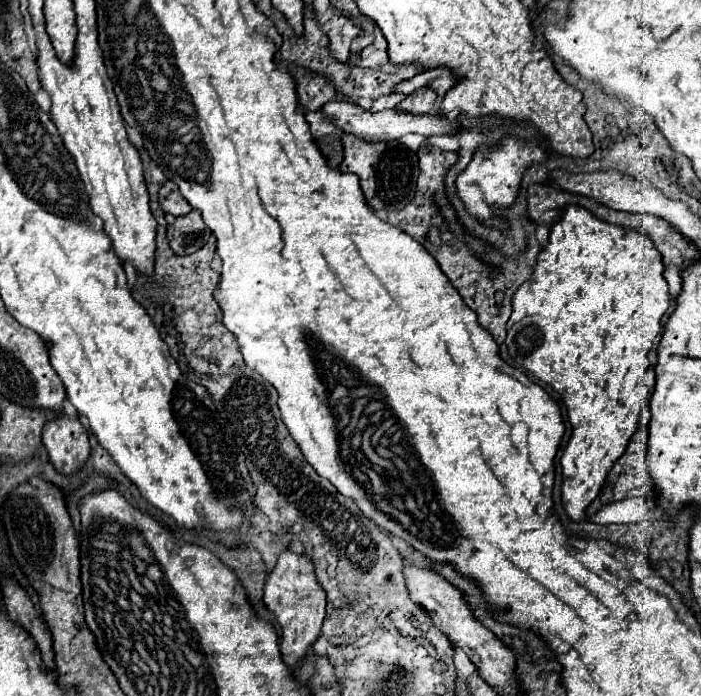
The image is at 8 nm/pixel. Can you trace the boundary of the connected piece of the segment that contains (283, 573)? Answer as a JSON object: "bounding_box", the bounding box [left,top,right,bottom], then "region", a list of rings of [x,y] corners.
{"bounding_box":[264,549,326,669],"region":[[[290,549],[280,553],[278,563],[264,585],[264,603],[276,615],[282,629],[282,659],[290,669],[296,669],[298,657],[302,657],[302,653],[306,653],[306,649],[310,649],[318,639],[326,609],[326,593],[316,579],[312,559],[308,555],[292,553]]]}

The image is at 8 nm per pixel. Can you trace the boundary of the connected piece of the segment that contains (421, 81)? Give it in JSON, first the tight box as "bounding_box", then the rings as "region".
{"bounding_box":[394,67,456,97],"region":[[[436,67],[432,71],[424,71],[418,73],[418,77],[412,77],[410,81],[402,81],[400,87],[396,87],[394,91],[402,91],[404,95],[410,95],[414,89],[420,89],[422,85],[430,85],[438,97],[444,97],[446,91],[456,83],[456,75],[452,73],[452,69],[448,67]]]}

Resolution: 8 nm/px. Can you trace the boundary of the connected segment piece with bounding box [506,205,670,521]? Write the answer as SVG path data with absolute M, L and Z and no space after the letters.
M566 205L562 211L560 221L556 221L550 229L548 235L548 245L538 253L536 257L536 265L534 265L534 273L528 281L524 281L518 291L512 297L512 315L508 319L508 337L506 337L506 345L510 349L512 359L522 365L524 369L528 369L530 373L534 373L540 381L548 383L554 391L560 393L566 409L568 409L568 419L572 423L572 437L570 443L566 445L563 455L560 459L562 465L562 475L564 475L564 485L562 485L562 501L564 501L564 509L570 515L572 521L580 521L584 519L584 509L596 499L596 495L600 493L600 487L610 471L610 467L614 465L616 459L622 457L622 453L626 451L628 439L632 437L632 433L636 431L636 423L638 423L638 415L640 409L648 406L650 393L644 379L646 379L646 371L648 371L648 351L654 347L656 335L660 331L660 321L662 315L668 309L668 285L666 279L662 277L664 271L664 263L662 263L662 255L660 251L654 247L654 243L650 241L650 237L638 229L624 229L606 221L600 221L594 213L590 213L588 209L580 207L580 205Z

